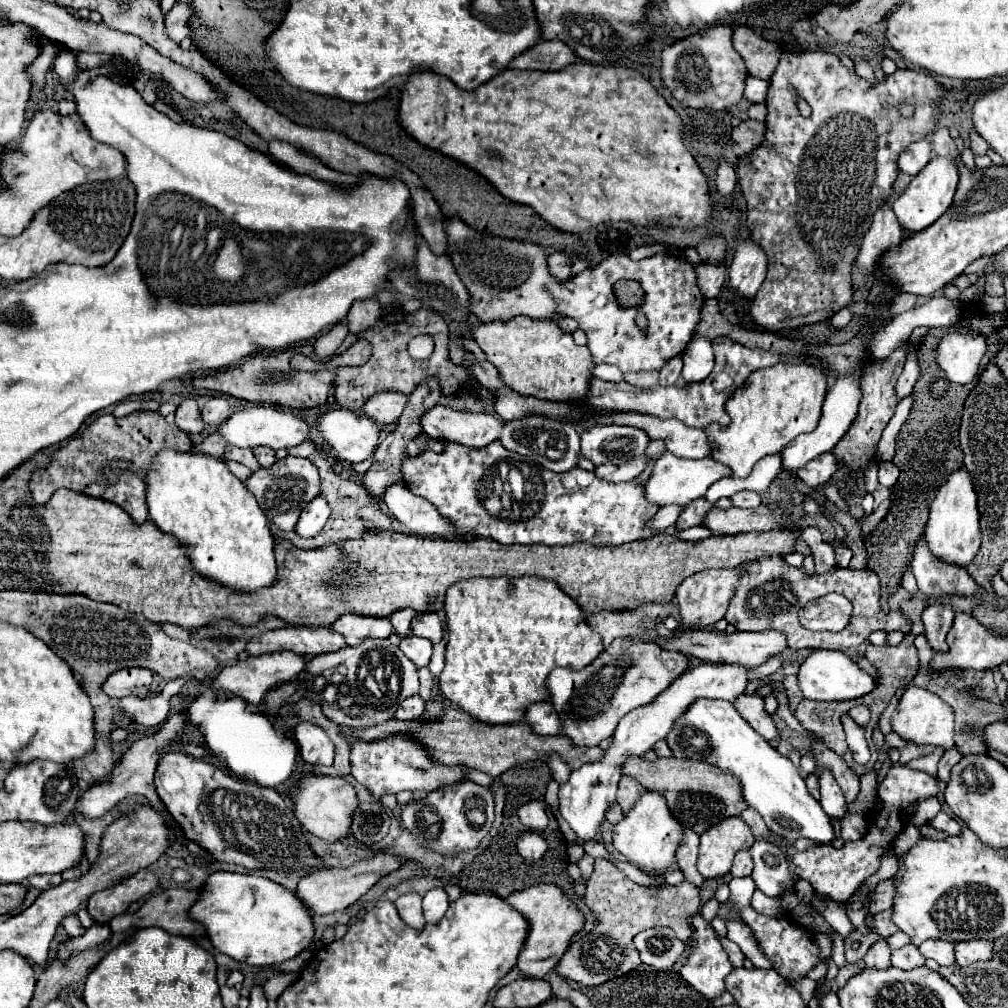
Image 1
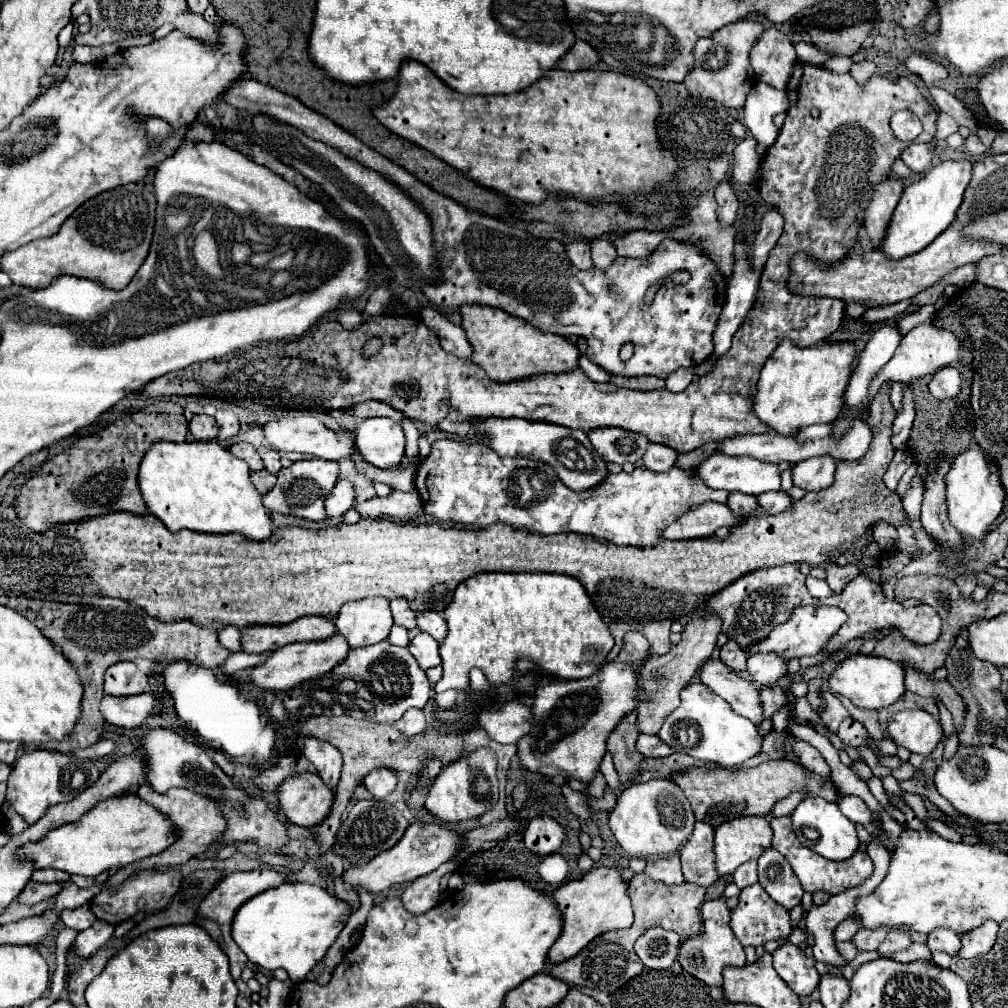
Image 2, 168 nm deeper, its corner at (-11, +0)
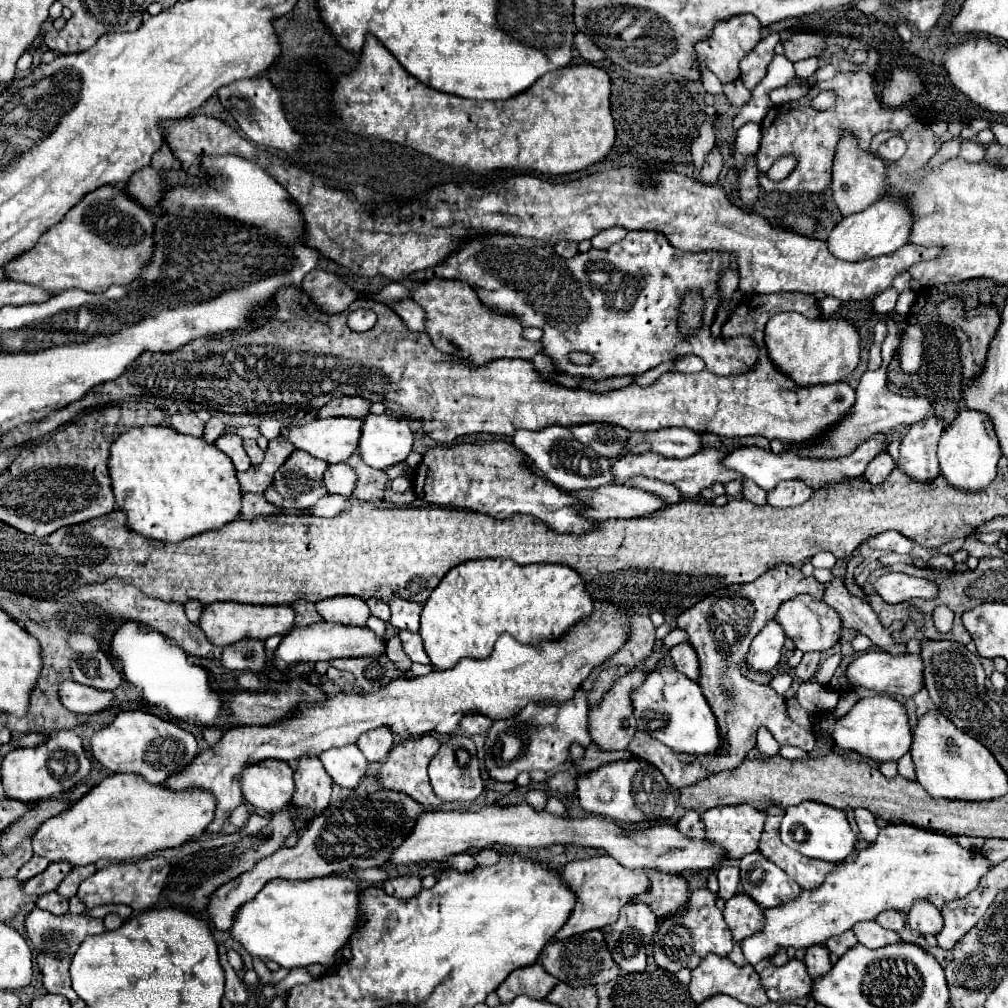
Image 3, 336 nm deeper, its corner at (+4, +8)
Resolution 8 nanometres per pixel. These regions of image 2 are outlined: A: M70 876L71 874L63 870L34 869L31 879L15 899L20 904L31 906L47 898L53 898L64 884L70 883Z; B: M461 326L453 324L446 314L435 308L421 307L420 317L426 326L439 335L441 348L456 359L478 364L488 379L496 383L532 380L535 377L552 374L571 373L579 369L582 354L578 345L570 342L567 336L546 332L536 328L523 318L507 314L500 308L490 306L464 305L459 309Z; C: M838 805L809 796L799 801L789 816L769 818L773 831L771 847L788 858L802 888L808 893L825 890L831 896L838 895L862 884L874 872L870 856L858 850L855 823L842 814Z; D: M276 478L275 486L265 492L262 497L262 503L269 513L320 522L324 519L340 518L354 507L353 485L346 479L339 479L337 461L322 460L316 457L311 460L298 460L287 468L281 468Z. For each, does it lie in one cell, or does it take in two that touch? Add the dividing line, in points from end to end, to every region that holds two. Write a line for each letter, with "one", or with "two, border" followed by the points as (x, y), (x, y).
A: two, border (30, 879), (42, 883), (54, 882), (63, 884)
B: two, border (460, 327), (464, 330), (466, 338), (472, 346), (471, 361)
C: two, border (789, 816), (797, 838), (824, 857), (845, 859), (857, 848)
D: two, border (339, 479), (323, 500), (323, 508), (327, 518)

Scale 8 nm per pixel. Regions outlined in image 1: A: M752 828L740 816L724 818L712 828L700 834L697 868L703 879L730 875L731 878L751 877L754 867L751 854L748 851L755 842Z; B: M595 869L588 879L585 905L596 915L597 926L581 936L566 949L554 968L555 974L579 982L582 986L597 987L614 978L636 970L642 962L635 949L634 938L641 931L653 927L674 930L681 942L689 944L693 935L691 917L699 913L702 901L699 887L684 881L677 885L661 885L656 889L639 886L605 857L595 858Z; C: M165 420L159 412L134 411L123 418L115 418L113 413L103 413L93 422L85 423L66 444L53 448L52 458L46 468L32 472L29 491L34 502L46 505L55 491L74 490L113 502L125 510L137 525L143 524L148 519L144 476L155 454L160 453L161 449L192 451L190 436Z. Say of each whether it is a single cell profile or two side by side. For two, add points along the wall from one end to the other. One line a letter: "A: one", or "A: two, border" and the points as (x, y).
A: two, border (747, 850), (741, 849), (734, 856), (729, 870), (730, 874)
B: one
C: one

